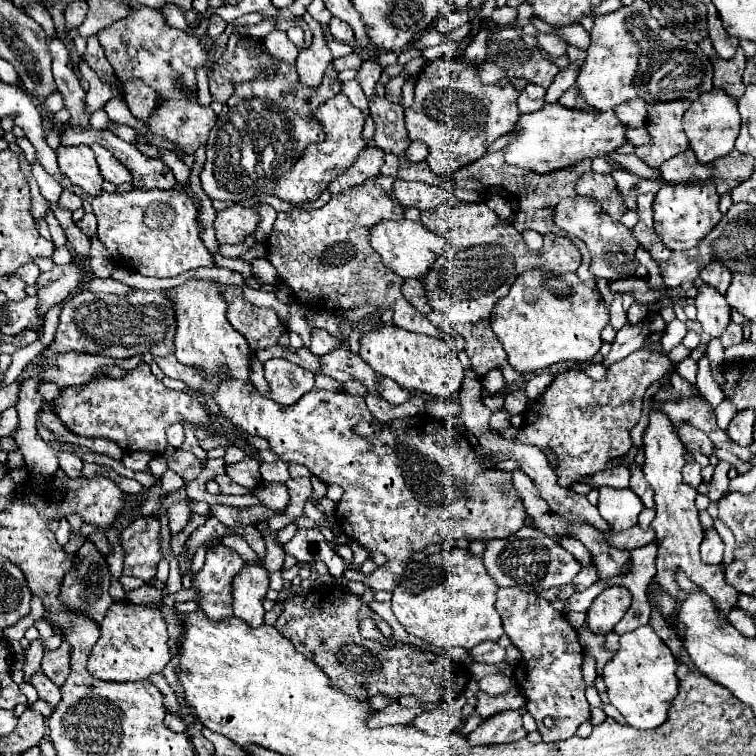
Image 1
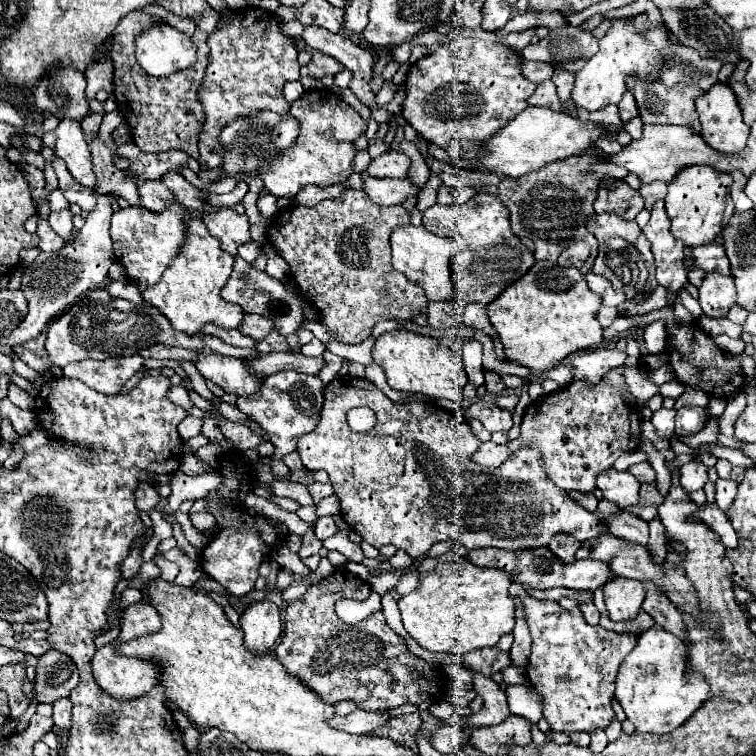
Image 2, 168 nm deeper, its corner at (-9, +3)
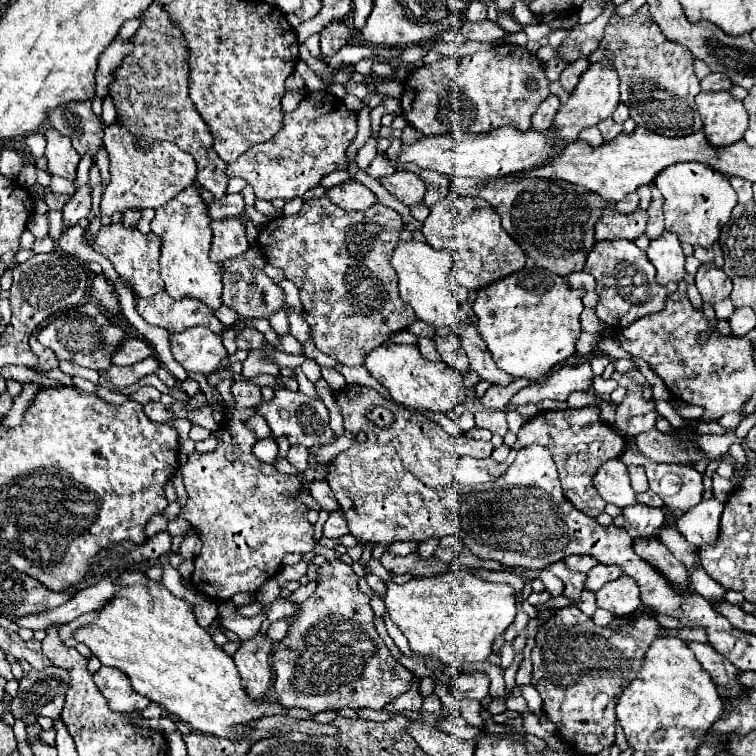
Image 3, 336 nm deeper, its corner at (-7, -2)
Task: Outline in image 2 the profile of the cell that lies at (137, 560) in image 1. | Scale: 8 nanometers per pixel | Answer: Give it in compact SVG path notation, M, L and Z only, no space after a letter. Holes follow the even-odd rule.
M133 549L133 551L129 553L129 557L125 557L125 559L121 561L121 579L131 579L133 575L137 575L141 563L143 563L141 549Z

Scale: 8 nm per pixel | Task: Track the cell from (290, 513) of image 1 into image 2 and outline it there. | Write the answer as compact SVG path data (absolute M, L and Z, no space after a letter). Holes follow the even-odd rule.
M313 481L313 483L309 485L309 493L311 493L311 497L315 499L315 503L319 503L321 499L333 495L333 487L331 487L331 483L319 483L319 481Z

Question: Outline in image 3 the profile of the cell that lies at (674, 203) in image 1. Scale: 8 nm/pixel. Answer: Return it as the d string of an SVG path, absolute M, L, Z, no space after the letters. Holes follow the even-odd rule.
M683 162L663 170L663 174L659 174L653 184L665 198L663 202L665 228L669 232L675 232L679 236L679 242L711 248L713 242L719 238L723 222L727 222L731 210L737 204L737 194L731 188L729 178L699 162Z

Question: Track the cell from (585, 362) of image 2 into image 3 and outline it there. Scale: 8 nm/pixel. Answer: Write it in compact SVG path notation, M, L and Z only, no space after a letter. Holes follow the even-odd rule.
M589 362L563 364L559 370L551 372L545 380L535 382L535 384L519 390L511 398L511 404L513 406L521 406L521 404L527 404L527 402L537 404L543 398L563 402L575 390L579 390L579 392L593 390L593 370L591 370Z

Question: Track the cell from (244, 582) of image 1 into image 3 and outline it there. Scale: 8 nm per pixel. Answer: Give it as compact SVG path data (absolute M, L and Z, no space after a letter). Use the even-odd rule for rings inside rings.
M257 632L253 638L245 640L233 656L237 670L243 678L243 686L251 698L261 698L269 688L271 652L273 652L273 640L265 632Z

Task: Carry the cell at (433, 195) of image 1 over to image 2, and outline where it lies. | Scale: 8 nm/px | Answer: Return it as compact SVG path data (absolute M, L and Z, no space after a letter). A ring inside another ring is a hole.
M361 173L363 177L363 191L371 201L377 205L397 205L411 195L419 193L415 185L411 185L407 179L373 179L367 173Z

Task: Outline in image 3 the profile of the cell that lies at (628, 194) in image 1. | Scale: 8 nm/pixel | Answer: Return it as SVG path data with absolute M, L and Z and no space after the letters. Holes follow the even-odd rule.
M653 186L651 188L651 194L653 194L653 200L651 200L651 206L647 210L649 214L649 222L647 222L647 236L649 238L657 238L661 232L663 232L663 196L659 194L659 190Z

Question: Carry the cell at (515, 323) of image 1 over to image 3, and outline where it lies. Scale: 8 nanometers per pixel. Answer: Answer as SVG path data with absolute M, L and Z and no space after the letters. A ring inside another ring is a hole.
M523 268L477 292L473 306L479 318L477 330L501 370L515 378L537 382L545 378L555 364L575 354L575 342L581 334L579 316L585 308L583 296L583 290L573 290L559 274Z

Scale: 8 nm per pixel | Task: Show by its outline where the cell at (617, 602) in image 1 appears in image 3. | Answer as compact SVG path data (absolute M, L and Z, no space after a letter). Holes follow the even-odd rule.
M621 576L611 584L605 584L595 598L599 608L605 608L615 616L629 616L641 606L639 588L629 576Z

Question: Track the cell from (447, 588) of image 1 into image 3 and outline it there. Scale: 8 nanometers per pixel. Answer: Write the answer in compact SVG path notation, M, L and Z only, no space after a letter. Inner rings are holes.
M451 570L445 574L437 574L431 578L413 578L405 584L389 584L385 594L385 608L391 620L405 634L409 648L419 654L429 654L439 658L443 664L461 666L463 662L481 662L491 654L493 642L497 636L503 636L509 624L515 618L515 592L509 584L493 584L479 578L469 570Z

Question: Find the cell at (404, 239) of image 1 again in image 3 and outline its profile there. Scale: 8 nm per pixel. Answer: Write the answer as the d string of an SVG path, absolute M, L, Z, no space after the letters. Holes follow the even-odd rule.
M401 240L391 256L391 266L399 276L399 292L401 298L413 306L419 320L429 322L431 326L455 326L459 322L457 304L453 300L449 270L453 264L451 250L435 250L425 242L417 240Z

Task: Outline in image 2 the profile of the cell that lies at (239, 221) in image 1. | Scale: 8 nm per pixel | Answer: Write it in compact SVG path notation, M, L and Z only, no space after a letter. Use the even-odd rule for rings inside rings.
M217 209L203 215L203 223L209 233L221 239L221 249L231 257L237 257L237 247L251 241L249 221L235 209Z

